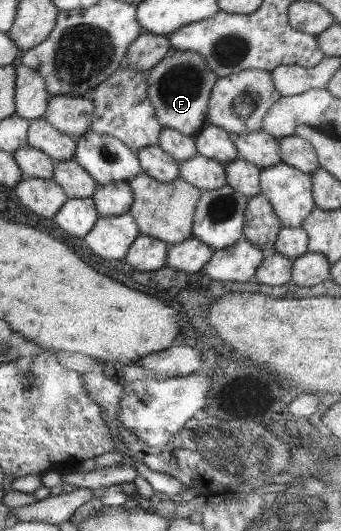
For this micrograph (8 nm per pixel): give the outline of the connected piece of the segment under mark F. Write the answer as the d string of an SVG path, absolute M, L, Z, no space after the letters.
M172 46L146 74L147 96L161 127L195 136L206 125L207 101L217 75L208 69L207 63L197 53L176 51Z

